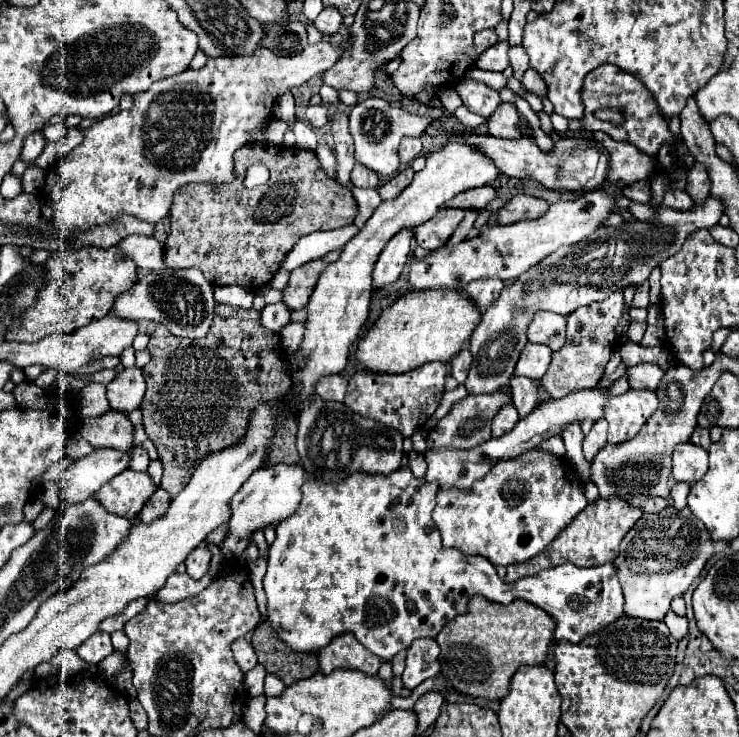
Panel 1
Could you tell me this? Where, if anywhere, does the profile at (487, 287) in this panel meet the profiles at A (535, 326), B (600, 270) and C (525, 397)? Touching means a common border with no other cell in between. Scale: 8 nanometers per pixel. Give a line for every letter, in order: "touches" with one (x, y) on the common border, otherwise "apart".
A: apart
B: touches (494, 300)
C: apart

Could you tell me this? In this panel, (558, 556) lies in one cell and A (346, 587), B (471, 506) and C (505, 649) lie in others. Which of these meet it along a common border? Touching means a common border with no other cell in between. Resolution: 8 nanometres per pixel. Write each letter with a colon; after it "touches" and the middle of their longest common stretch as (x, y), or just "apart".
A: touches (556, 566)
B: touches (550, 542)
C: apart

